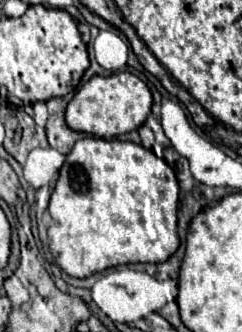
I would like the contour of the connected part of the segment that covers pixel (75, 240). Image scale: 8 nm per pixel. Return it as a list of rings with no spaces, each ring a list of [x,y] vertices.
[[[83,138],[67,154],[57,186],[49,200],[51,254],[59,268],[73,278],[87,278],[119,264],[165,262],[179,248],[177,234],[179,182],[173,168],[135,142]]]

